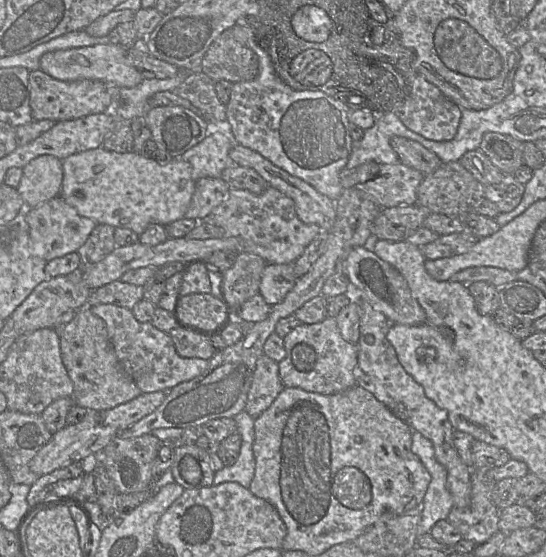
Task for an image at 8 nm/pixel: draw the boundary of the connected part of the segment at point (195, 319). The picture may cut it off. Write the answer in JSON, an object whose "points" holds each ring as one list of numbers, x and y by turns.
{"points":[[192,293,178,299,179,320,197,330,214,330,224,320,225,305,211,293]]}

